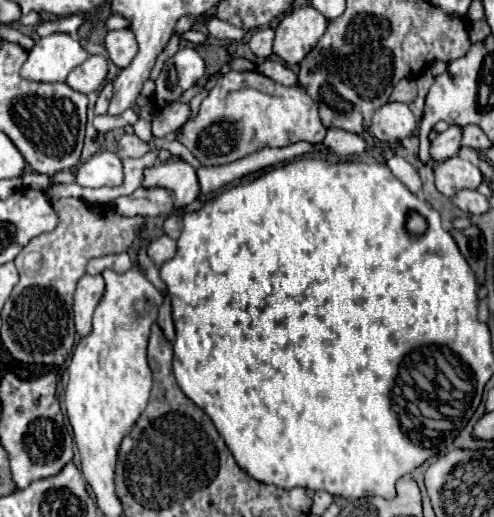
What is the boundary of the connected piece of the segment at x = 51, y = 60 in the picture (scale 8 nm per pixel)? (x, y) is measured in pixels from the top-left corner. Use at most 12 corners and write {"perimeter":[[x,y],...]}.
{"perimeter":[[50,34],[28,52],[20,74],[64,82],[88,52],[70,34]]}

